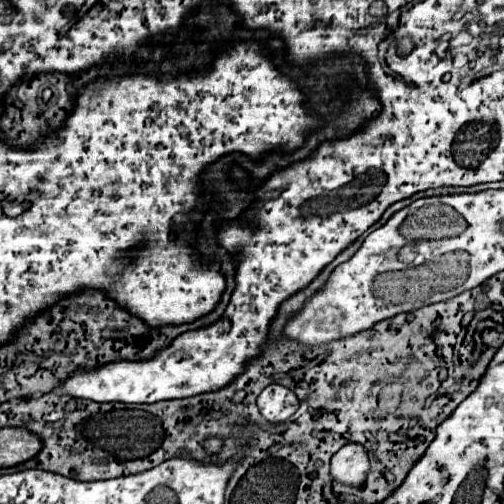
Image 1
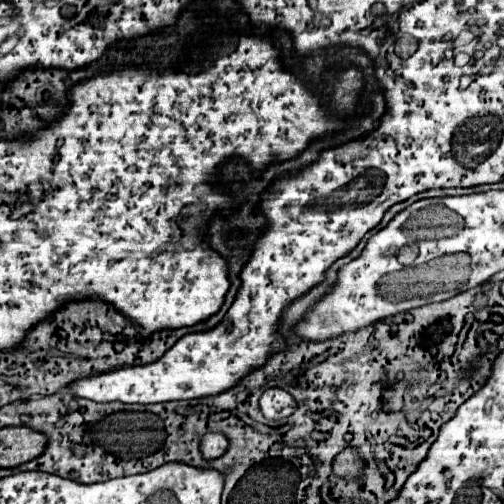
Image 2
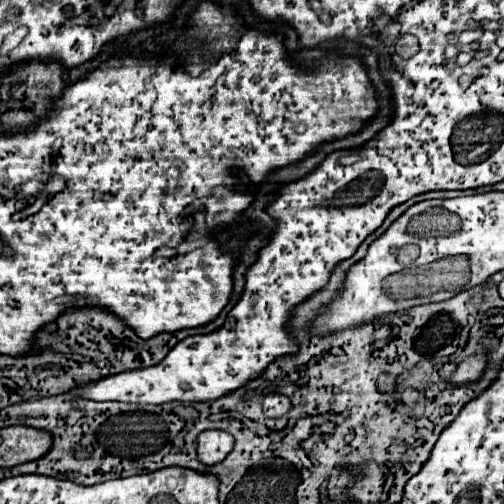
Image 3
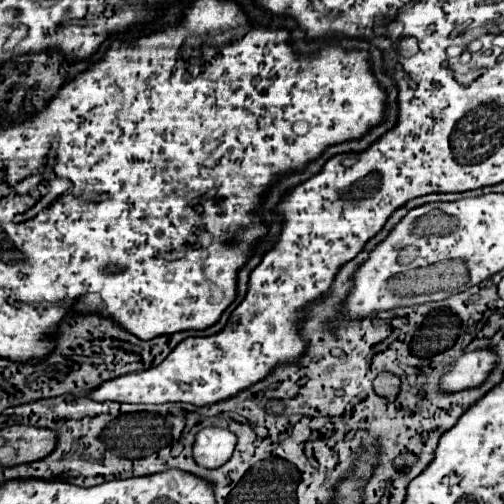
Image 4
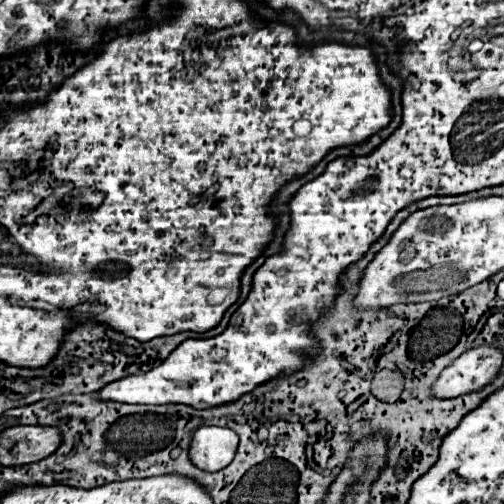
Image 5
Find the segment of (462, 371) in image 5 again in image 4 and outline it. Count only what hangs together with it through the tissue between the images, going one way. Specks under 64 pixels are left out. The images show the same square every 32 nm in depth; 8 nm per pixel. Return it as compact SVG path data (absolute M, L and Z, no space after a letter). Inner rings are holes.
M474 350L464 354L454 368L442 378L442 390L458 392L482 384L494 368L494 354L490 350Z

